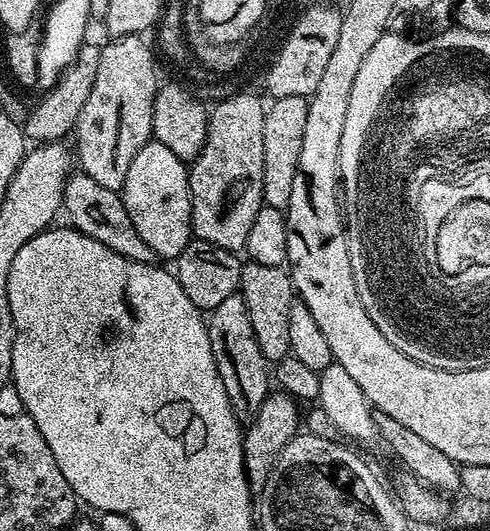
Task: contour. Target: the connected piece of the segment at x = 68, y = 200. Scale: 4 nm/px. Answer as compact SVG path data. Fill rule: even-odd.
M82 172L68 174L67 183L63 189L62 213L65 218L67 214L66 221L74 229L80 230L85 236L93 236L93 240L105 244L105 248L113 248L117 256L125 256L134 262L154 263L156 261L153 248L149 248L149 244L141 240L137 228L133 228L133 220L129 220L129 212L125 212L122 193L97 184L93 176Z

